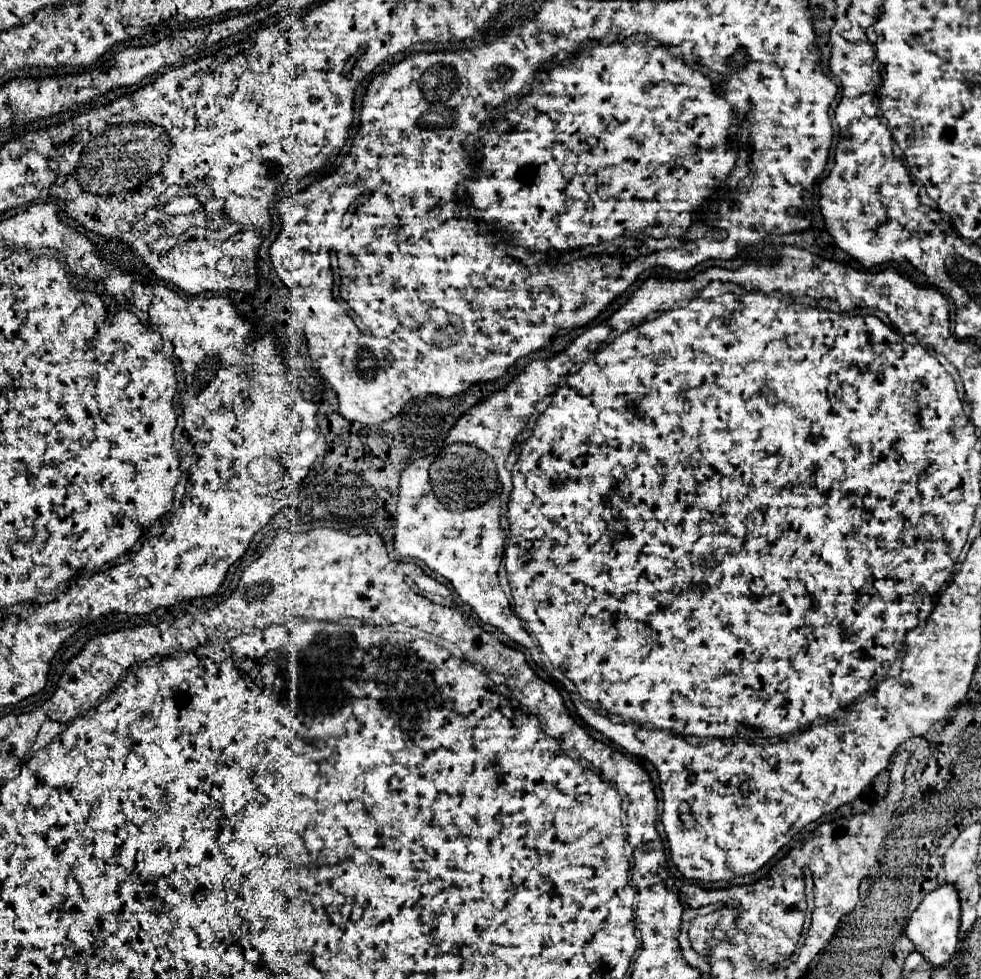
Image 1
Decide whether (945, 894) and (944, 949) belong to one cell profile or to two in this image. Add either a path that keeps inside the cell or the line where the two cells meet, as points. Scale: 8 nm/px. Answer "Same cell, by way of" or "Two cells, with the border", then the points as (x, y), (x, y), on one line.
Same cell, by way of (941, 931)

